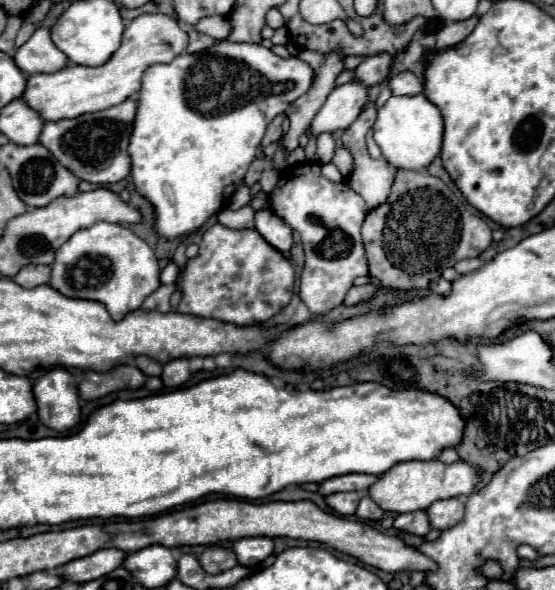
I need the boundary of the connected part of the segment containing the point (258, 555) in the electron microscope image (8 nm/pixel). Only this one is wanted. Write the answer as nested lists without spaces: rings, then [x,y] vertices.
[[[244,537],[232,543],[232,551],[240,565],[254,567],[274,551],[274,543],[270,537]]]

